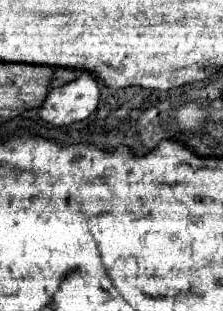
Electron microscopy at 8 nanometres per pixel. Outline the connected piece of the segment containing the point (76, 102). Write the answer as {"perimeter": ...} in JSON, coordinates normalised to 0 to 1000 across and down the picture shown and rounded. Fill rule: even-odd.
{"perimeter":[[[363,232],[336,257],[283,270],[274,283],[256,277],[220,289],[175,347],[175,379],[238,405],[309,405],[417,367],[435,334],[444,264],[399,232]]]}

